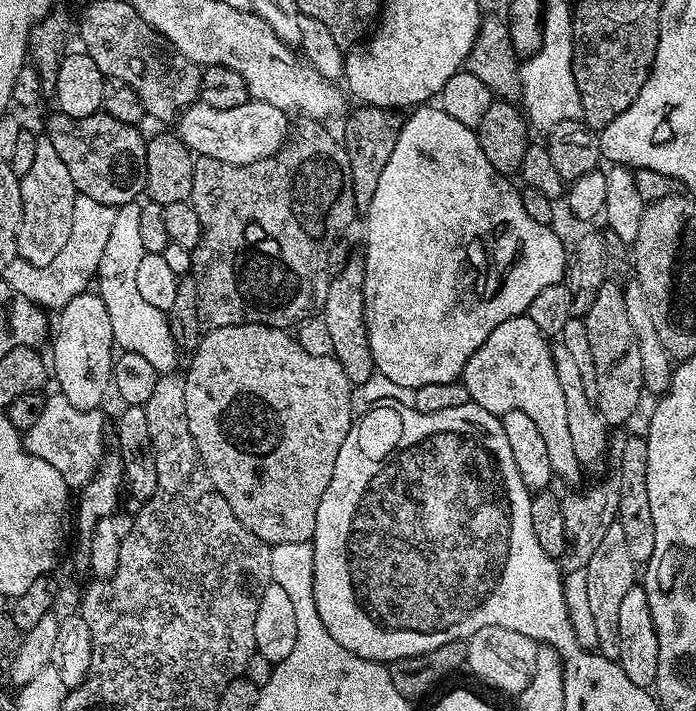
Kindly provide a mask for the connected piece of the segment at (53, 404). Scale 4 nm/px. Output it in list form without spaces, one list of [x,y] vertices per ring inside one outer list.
[[[59,394],[49,395],[45,399],[42,414],[35,426],[30,426],[28,432],[23,433],[24,448],[34,458],[42,458],[42,462],[50,462],[54,470],[62,474],[69,489],[79,490],[90,482],[90,478],[98,470],[98,466],[104,461],[106,447],[104,448],[104,416],[100,408],[94,410],[78,410],[78,406],[70,406],[66,398]]]

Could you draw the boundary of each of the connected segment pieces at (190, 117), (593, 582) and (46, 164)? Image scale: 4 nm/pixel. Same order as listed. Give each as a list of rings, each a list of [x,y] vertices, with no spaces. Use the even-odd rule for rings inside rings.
[[[249,99],[234,110],[214,110],[214,106],[195,103],[180,113],[174,131],[197,157],[223,164],[249,164],[273,156],[289,139],[289,117],[282,110],[261,100]]]
[[[619,522],[609,523],[605,527],[602,541],[598,542],[598,547],[587,563],[585,572],[586,598],[589,599],[588,606],[594,618],[595,632],[592,636],[597,644],[595,644],[596,650],[608,660],[619,661],[621,654],[621,646],[618,642],[619,607],[623,596],[636,586],[638,580],[638,566],[633,562],[627,547],[626,534],[623,533]]]
[[[47,138],[37,139],[34,146],[34,162],[30,170],[26,170],[26,174],[20,177],[20,193],[22,194],[22,222],[15,231],[16,255],[34,266],[46,266],[46,262],[51,262],[54,254],[58,254],[58,250],[66,246],[66,238],[70,238],[70,226],[74,226],[74,202],[78,195],[70,178],[70,170],[66,170],[66,162],[62,162],[58,150],[54,150],[54,142],[50,142]]]

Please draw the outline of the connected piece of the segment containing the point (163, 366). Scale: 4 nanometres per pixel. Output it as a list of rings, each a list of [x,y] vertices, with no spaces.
[[[121,204],[110,226],[110,238],[106,238],[106,250],[102,250],[102,262],[98,273],[98,295],[106,302],[110,314],[110,330],[117,349],[142,354],[158,374],[177,371],[178,349],[170,334],[167,315],[145,302],[138,291],[136,274],[145,251],[142,246],[142,214],[140,204]]]

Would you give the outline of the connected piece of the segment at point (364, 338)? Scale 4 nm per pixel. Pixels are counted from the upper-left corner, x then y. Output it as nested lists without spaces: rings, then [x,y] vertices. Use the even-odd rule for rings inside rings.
[[[351,258],[346,268],[331,277],[328,282],[328,297],[322,309],[326,322],[326,331],[330,334],[330,343],[334,345],[332,355],[346,370],[346,378],[353,386],[366,382],[376,371],[374,354],[370,350],[370,338],[366,334],[364,317],[364,261]]]

